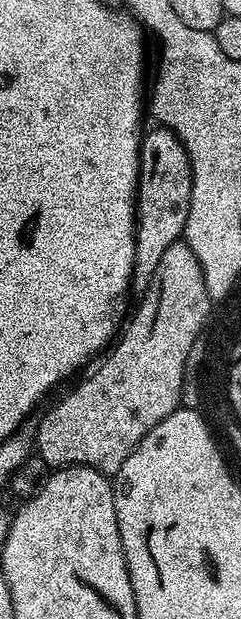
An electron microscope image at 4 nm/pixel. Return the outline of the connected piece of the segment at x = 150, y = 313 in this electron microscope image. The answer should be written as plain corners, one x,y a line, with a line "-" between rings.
185,241
165,249
157,265
157,273
153,273
153,281
142,292
140,299
143,300
135,316
133,311
117,342
106,352
102,360
104,363
88,379
80,378
80,383
60,403
53,404
44,413
39,423
39,432
34,432
33,443
38,458
44,459
48,468
91,467
94,471
102,471
104,475
113,477
121,465
125,465
125,457
129,457
136,445
161,422
159,393
167,393
169,383
177,387
177,381
183,381
186,359
195,341
195,331
199,331
199,323
203,323
203,315
207,315
207,295
203,295
200,268
201,261
197,261
193,249

